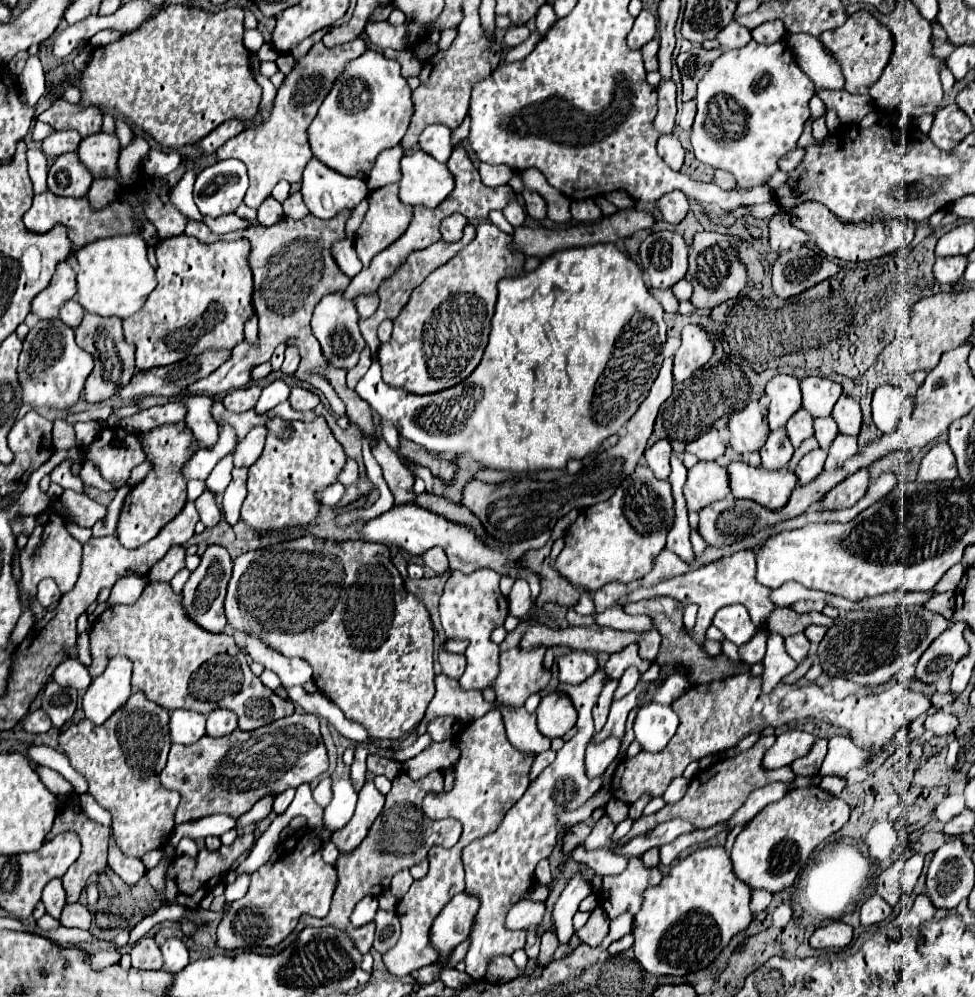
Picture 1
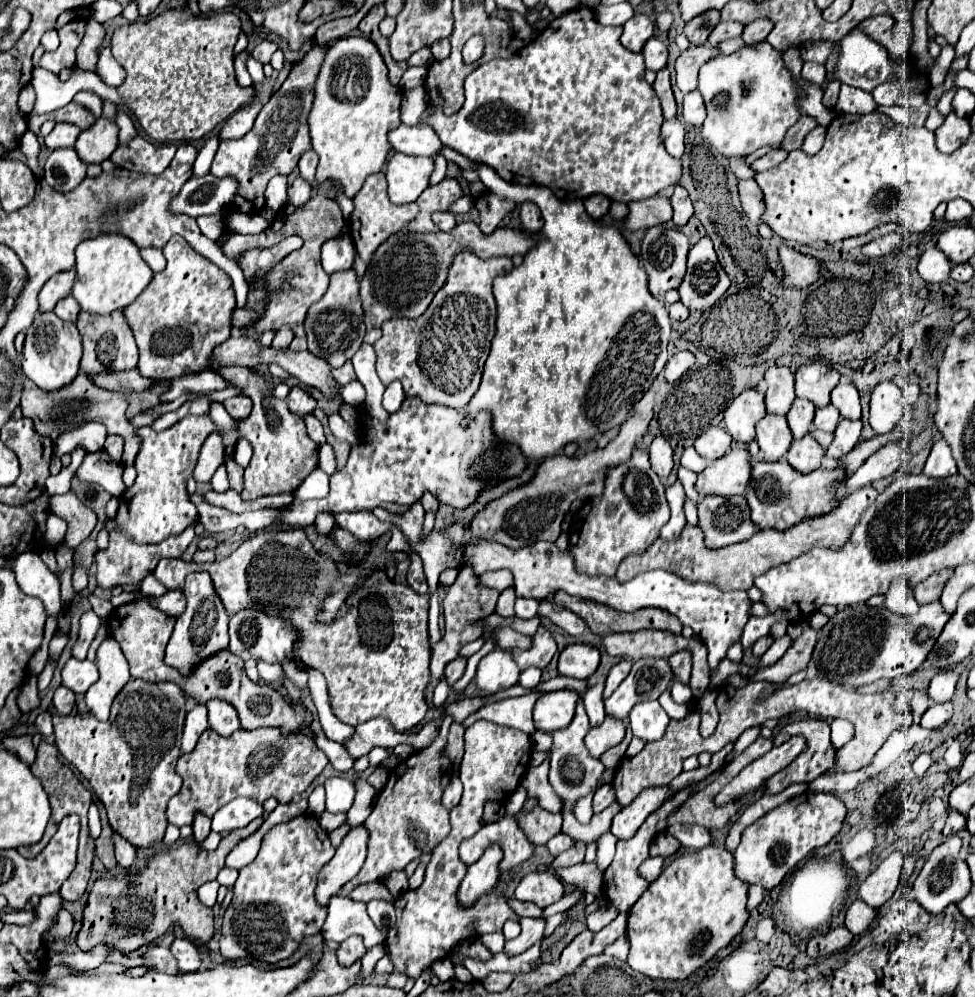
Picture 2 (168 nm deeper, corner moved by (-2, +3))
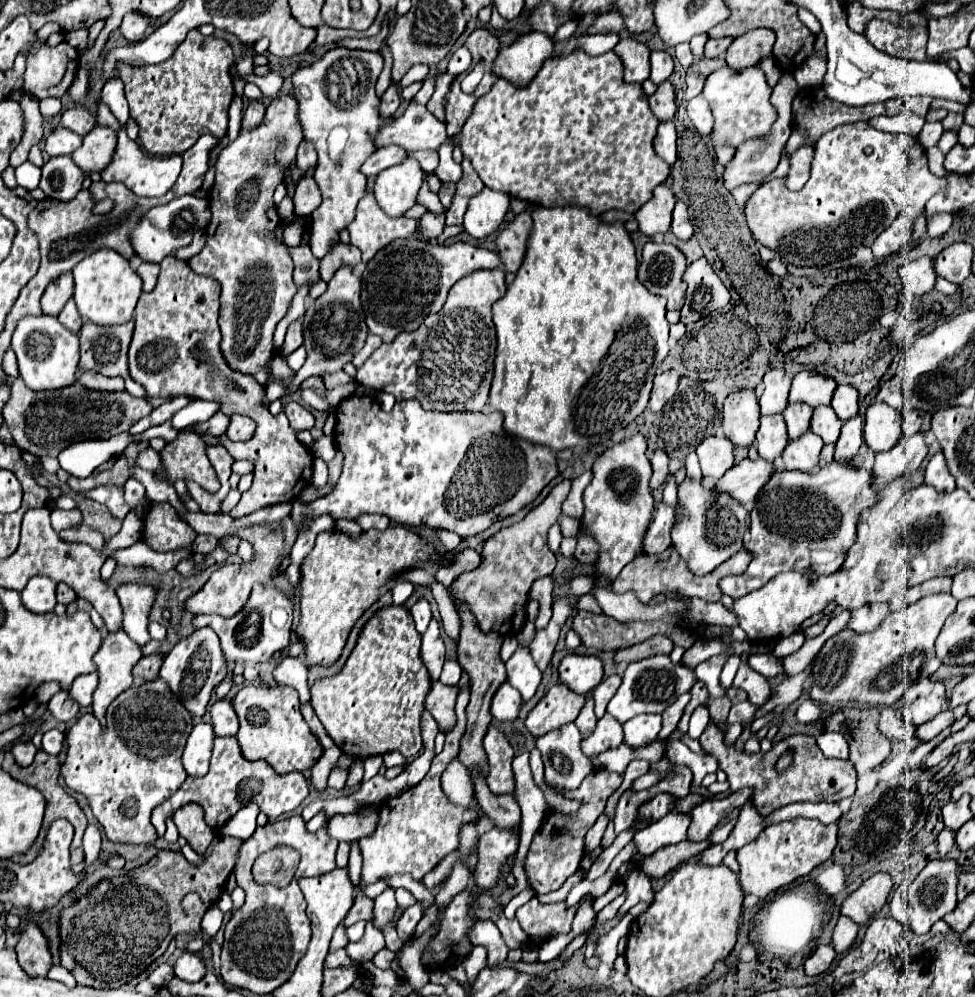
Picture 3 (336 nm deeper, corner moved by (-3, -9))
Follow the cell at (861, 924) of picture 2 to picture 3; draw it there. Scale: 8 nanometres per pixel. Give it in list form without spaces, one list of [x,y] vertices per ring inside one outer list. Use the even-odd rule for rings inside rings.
[[[839,917],[833,937],[831,937],[831,945],[833,945],[835,953],[845,953],[853,945],[857,931],[859,931],[857,923],[853,923],[849,917]]]

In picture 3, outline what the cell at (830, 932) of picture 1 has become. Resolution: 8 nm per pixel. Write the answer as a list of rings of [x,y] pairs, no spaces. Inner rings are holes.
[[[819,945],[819,947],[811,953],[811,957],[805,961],[805,973],[807,973],[807,975],[821,975],[821,973],[825,973],[825,971],[831,967],[833,959],[835,959],[833,947],[829,947],[829,945]]]

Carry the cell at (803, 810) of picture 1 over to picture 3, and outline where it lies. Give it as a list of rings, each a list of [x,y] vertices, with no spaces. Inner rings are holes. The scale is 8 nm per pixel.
[[[793,819],[779,825],[771,825],[759,833],[755,841],[737,851],[737,861],[741,865],[739,883],[745,893],[753,893],[759,899],[769,893],[805,877],[817,865],[825,863],[837,845],[837,823],[823,825],[817,819]]]

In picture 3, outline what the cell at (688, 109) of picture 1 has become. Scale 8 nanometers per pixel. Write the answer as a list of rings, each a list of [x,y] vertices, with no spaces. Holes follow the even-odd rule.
[[[697,95],[691,101],[687,101],[687,113],[689,113],[689,119],[691,119],[693,127],[701,135],[709,135],[711,133],[711,129],[713,129],[713,115],[711,115],[711,107],[705,101],[703,95]]]

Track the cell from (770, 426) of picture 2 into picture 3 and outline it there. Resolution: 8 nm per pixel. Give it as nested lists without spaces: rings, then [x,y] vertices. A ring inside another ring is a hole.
[[[781,415],[761,417],[761,427],[757,431],[757,449],[759,457],[773,463],[777,469],[783,469],[781,451],[787,447],[789,437],[785,435],[785,419]]]

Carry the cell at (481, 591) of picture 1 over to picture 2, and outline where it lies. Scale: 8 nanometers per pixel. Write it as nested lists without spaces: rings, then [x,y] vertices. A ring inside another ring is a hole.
[[[494,649],[480,659],[474,683],[478,689],[484,689],[486,693],[498,693],[516,685],[518,677],[520,671],[512,661],[512,655],[504,649]]]

